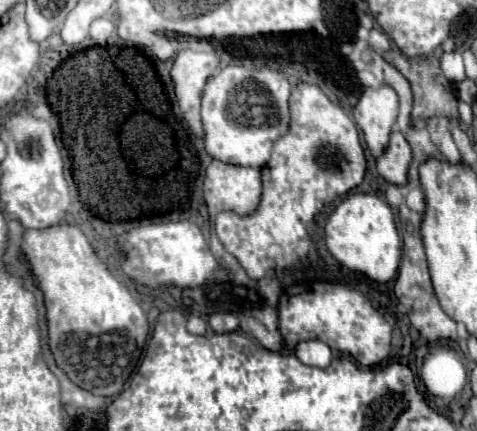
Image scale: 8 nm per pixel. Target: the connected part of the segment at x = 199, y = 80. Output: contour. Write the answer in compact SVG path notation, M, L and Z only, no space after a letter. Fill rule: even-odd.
M182 49L172 67L172 81L176 85L176 97L180 109L188 121L188 127L202 137L200 125L200 95L208 77L220 65L220 57L214 51L192 51Z

